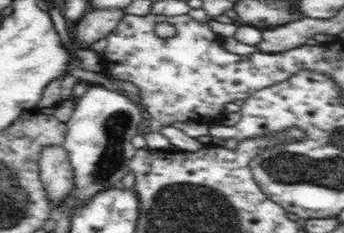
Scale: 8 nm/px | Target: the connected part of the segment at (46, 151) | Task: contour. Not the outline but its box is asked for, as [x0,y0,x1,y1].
[40,145,73,213]

